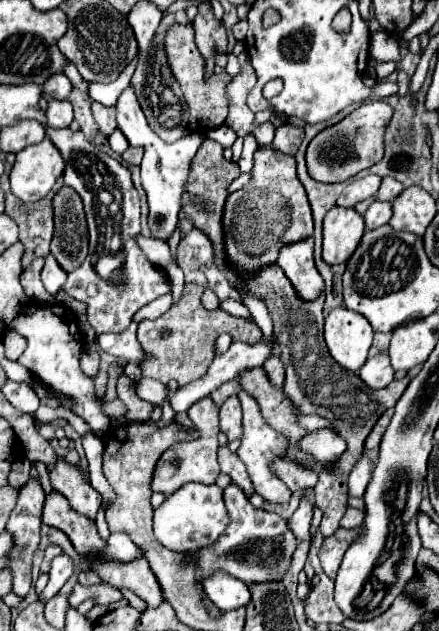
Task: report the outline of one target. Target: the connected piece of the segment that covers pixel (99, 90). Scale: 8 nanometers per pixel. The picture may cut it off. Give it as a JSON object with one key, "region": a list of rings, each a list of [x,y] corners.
{"region":[[[139,51],[134,60],[132,60],[132,64],[126,67],[126,70],[120,74],[120,78],[117,78],[116,82],[112,82],[112,84],[92,84],[92,86],[90,86],[90,90],[92,90],[92,100],[96,100],[96,102],[100,102],[100,104],[104,104],[104,106],[116,106],[120,94],[126,90],[130,78],[132,78],[132,74],[138,62],[138,56],[140,56]]]}

